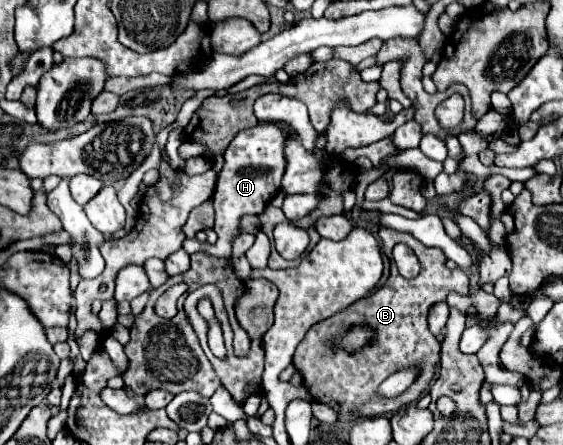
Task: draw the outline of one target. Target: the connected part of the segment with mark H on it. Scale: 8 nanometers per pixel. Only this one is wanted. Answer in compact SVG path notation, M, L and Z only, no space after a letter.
M257 123L251 129L239 131L225 151L225 165L219 173L213 205L215 205L215 231L219 235L215 245L195 245L195 239L185 239L183 247L187 253L207 251L213 257L231 257L231 239L239 233L239 217L245 213L259 215L271 203L275 193L281 189L285 173L283 145L293 139L293 133L281 129L277 123Z

